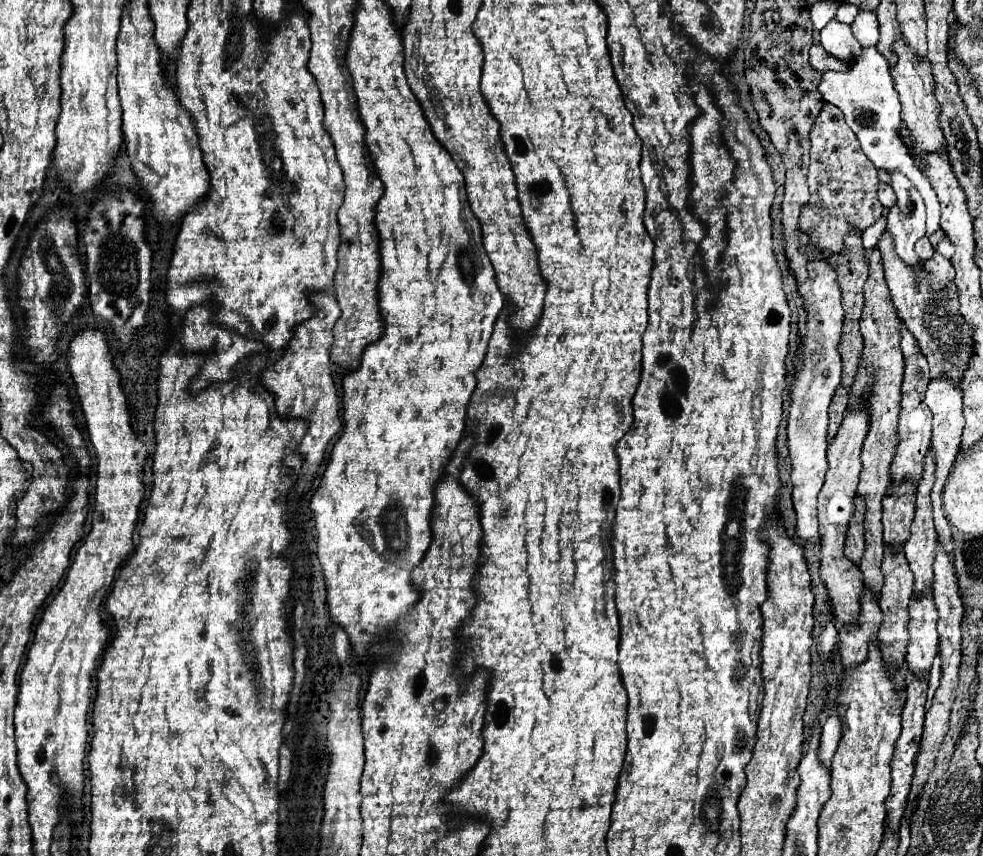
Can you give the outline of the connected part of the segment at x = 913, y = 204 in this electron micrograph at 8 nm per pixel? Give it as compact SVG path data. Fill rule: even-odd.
M901 173L891 175L891 187L897 195L897 205L887 213L887 233L893 237L897 255L919 275L923 265L913 245L925 235L925 203L915 185Z

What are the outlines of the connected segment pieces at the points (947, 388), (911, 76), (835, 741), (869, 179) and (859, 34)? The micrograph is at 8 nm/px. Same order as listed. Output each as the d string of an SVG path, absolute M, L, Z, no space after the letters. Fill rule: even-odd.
M939 375L937 379L931 379L929 387L927 387L927 407L933 413L933 439L931 439L931 447L933 447L933 455L935 455L935 485L931 491L931 499L933 499L933 515L935 515L935 529L939 533L939 541L945 545L945 549L953 555L953 539L951 539L951 529L949 523L943 515L943 505L941 505L941 491L943 485L947 481L949 469L955 463L955 457L959 453L961 447L961 431L965 425L965 417L963 417L963 391L959 385L955 385L955 381L951 381L947 375Z
M899 37L893 45L897 55L897 63L891 67L891 77L895 83L895 91L899 93L899 101L903 107L903 123L907 123L911 137L915 141L915 153L935 153L945 151L947 143L943 139L943 131L939 131L939 103L935 99L935 79L931 79L931 63L927 57L915 55L915 51Z
M833 711L831 717L825 721L823 731L821 731L821 745L819 745L819 761L823 763L823 767L831 769L831 759L837 751L841 739L841 721L837 717L837 713Z
M825 103L811 129L811 167L807 183L813 195L809 205L801 211L799 225L801 231L811 235L813 243L817 243L827 255L843 249L843 239L847 237L849 227L865 231L875 219L879 219L879 215L883 215L883 205L877 199L877 169L863 155L859 141L843 119L843 113L829 103Z
M859 11L859 15L851 23L851 31L853 31L855 39L861 43L861 47L877 45L877 41L879 41L877 15L873 11Z

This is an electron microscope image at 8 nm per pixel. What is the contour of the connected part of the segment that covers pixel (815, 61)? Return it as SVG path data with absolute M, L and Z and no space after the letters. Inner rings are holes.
M813 31L813 47L811 47L811 65L819 71L847 71L851 69L851 63L845 63L833 55L827 55L827 51L823 51L823 45L819 43L819 31Z

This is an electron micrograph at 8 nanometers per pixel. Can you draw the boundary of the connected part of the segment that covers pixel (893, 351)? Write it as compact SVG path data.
M877 247L865 249L865 259L869 263L869 279L865 283L865 309L861 315L861 335L865 339L863 357L861 357L861 369L855 381L855 387L851 387L851 403L849 411L863 401L863 393L869 393L869 433L861 451L863 469L859 475L859 487L857 493L867 503L865 513L865 553L859 563L859 569L863 573L863 583L875 593L879 593L879 587L883 585L881 575L881 557L883 557L883 527L881 527L881 499L889 487L891 473L889 465L895 455L897 447L897 415L899 415L899 403L901 403L901 379L903 379L903 353L899 347L901 341L901 319L897 317L895 305L891 303L891 295L883 277L883 265L881 265L881 253Z

